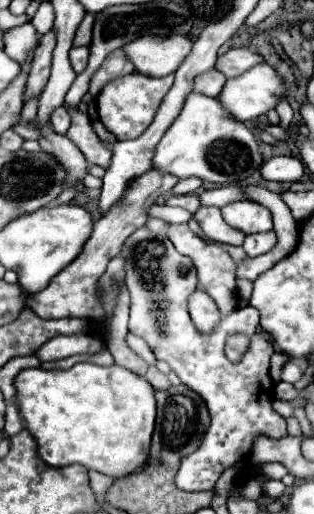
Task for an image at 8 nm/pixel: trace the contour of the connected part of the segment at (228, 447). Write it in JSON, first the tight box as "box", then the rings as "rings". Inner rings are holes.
{"box":[123,226,287,492],"rings":[[[141,226],[139,230],[135,230],[135,232],[133,232],[133,234],[125,240],[125,244],[123,244],[123,258],[125,258],[125,272],[127,272],[125,284],[127,284],[127,288],[129,288],[129,292],[131,292],[131,318],[129,318],[129,330],[131,330],[135,336],[143,338],[143,340],[149,344],[149,348],[153,350],[153,354],[155,354],[159,360],[165,360],[165,362],[171,366],[171,370],[173,370],[173,372],[177,372],[179,380],[181,380],[185,386],[193,388],[197,394],[205,396],[205,402],[209,404],[211,426],[209,426],[209,430],[207,430],[207,434],[205,434],[205,438],[203,438],[201,446],[199,446],[193,454],[185,456],[185,460],[181,460],[181,468],[179,468],[179,472],[177,472],[177,476],[175,476],[175,484],[177,484],[177,488],[179,488],[179,490],[187,490],[187,492],[207,492],[207,490],[213,490],[213,486],[215,486],[217,478],[221,476],[221,472],[223,472],[225,468],[229,468],[229,464],[235,464],[237,460],[245,460],[245,456],[249,456],[249,450],[251,450],[251,444],[253,444],[255,436],[259,436],[259,434],[267,434],[267,436],[271,436],[271,438],[283,438],[283,436],[287,436],[287,422],[285,422],[285,418],[283,418],[283,416],[279,416],[279,414],[271,408],[271,402],[273,402],[273,396],[275,396],[275,394],[273,394],[273,380],[269,378],[269,358],[271,358],[271,354],[275,352],[275,348],[273,348],[273,344],[271,344],[267,338],[263,338],[263,334],[261,334],[261,332],[257,334],[257,326],[259,326],[259,312],[257,312],[253,306],[237,308],[235,312],[231,312],[231,314],[227,316],[227,324],[223,324],[223,322],[221,322],[221,324],[217,324],[217,328],[215,328],[209,336],[201,334],[201,332],[193,326],[193,322],[191,322],[191,318],[189,318],[189,312],[187,312],[187,300],[189,300],[189,296],[191,296],[193,288],[197,288],[197,272],[195,272],[195,268],[193,268],[193,262],[191,262],[187,256],[179,254],[179,252],[175,250],[175,246],[173,246],[167,238],[157,236],[157,234],[149,232],[149,228]],[[147,240],[165,240],[165,252],[159,256],[159,274],[157,274],[157,278],[159,278],[159,288],[155,288],[153,284],[145,282],[145,278],[141,276],[141,272],[137,270],[135,260],[133,260],[133,252],[135,252],[135,248],[137,248],[137,246],[139,246],[139,248],[141,248],[141,246],[145,246],[145,248],[159,248],[159,246],[157,246],[159,242],[147,242]],[[233,330],[243,330],[247,336],[251,336],[251,350],[249,350],[249,354],[245,354],[245,356],[243,356],[243,360],[241,360],[239,364],[231,364],[231,362],[225,358],[225,338],[227,338],[227,336],[229,336],[229,332],[233,332]]]}

